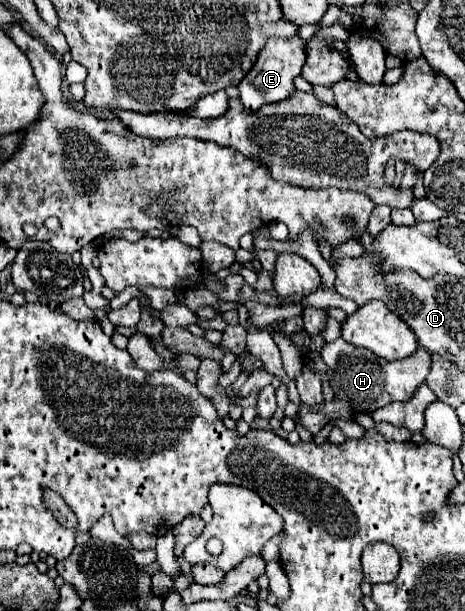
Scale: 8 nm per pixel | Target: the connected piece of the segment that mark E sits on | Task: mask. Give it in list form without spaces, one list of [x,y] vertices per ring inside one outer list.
[[[295,36],[295,40],[279,40],[279,38],[267,40],[267,44],[265,44],[263,52],[259,52],[257,62],[253,64],[251,72],[247,72],[247,76],[239,84],[239,94],[241,94],[239,100],[243,102],[247,112],[255,112],[263,104],[285,100],[293,92],[293,88],[295,88],[293,78],[297,74],[301,74],[303,64],[305,64],[305,52],[303,52],[303,44],[301,44],[299,36]]]

